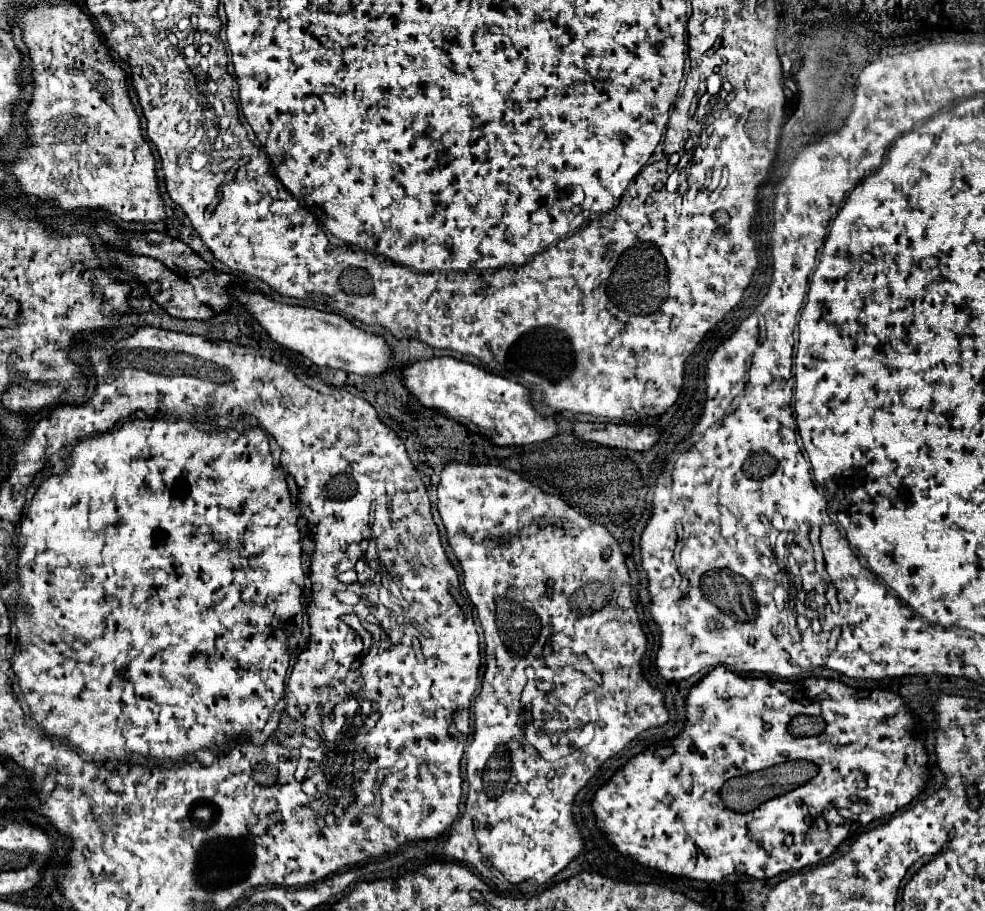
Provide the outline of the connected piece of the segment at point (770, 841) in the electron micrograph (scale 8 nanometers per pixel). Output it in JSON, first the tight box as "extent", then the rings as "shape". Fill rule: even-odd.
{"extent":[592,667,930,881],"shape":[[[716,667],[714,671],[710,671],[696,687],[690,689],[690,695],[688,695],[688,701],[686,701],[686,713],[688,713],[688,721],[682,729],[682,733],[672,739],[672,741],[666,741],[672,743],[674,747],[674,755],[672,757],[654,757],[652,753],[640,753],[636,755],[634,759],[630,759],[606,785],[602,785],[592,801],[592,807],[594,807],[594,813],[596,813],[596,821],[598,821],[598,827],[606,833],[608,841],[616,847],[616,851],[624,853],[624,855],[630,855],[632,859],[636,859],[638,863],[642,865],[648,865],[648,867],[654,867],[658,871],[664,871],[664,873],[670,873],[670,875],[682,875],[682,877],[688,877],[688,879],[700,879],[700,881],[722,881],[726,879],[728,875],[748,875],[752,879],[770,879],[774,875],[780,875],[780,873],[786,873],[786,871],[800,871],[802,867],[806,865],[816,865],[824,859],[828,859],[842,841],[846,841],[846,837],[842,839],[844,831],[836,831],[842,823],[846,823],[844,819],[830,819],[826,821],[828,823],[828,829],[826,831],[820,831],[816,825],[810,829],[806,827],[804,823],[804,817],[808,815],[808,807],[806,805],[814,805],[818,809],[818,813],[822,813],[822,809],[828,809],[828,813],[836,813],[836,807],[844,807],[844,809],[850,809],[858,815],[858,823],[870,823],[874,819],[880,819],[884,815],[892,815],[896,813],[900,807],[908,805],[916,795],[920,795],[928,781],[930,781],[930,771],[928,771],[928,751],[924,747],[922,741],[916,739],[916,733],[918,733],[918,719],[916,715],[904,705],[904,701],[896,695],[896,693],[882,693],[882,689],[870,689],[870,691],[860,691],[860,689],[854,689],[854,687],[848,687],[840,681],[834,681],[834,679],[816,679],[816,677],[810,677],[810,679],[804,679],[800,681],[800,685],[804,687],[802,691],[798,689],[798,683],[792,683],[792,681],[780,681],[780,679],[772,679],[772,677],[742,677],[742,675],[736,675],[736,673],[728,673],[728,669],[724,667]],[[796,715],[820,715],[826,719],[826,731],[816,735],[816,737],[794,737],[790,731],[788,731],[788,723],[792,721],[792,717]],[[794,759],[806,759],[810,763],[814,763],[818,767],[818,773],[808,781],[804,783],[802,787],[790,791],[790,793],[784,793],[780,797],[774,797],[766,803],[762,803],[756,811],[752,813],[734,813],[732,809],[728,809],[722,799],[720,799],[720,793],[716,789],[716,779],[732,779],[736,775],[744,775],[744,773],[752,773],[752,771],[762,771],[762,769],[768,769],[772,765],[778,765],[778,763],[786,763],[786,761],[794,761]],[[786,835],[792,835],[794,843],[788,847],[784,845],[784,837]]]}

